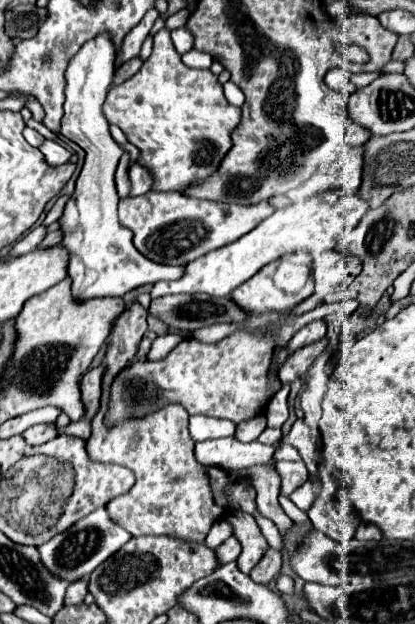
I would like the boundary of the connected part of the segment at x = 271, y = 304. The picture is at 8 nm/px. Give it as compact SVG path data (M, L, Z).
M269 263L269 267L261 267L261 271L257 271L257 275L249 279L249 283L243 283L241 287L237 287L237 291L233 291L231 299L241 309L259 315L267 311L285 313L313 293L313 279L309 279L299 293L279 291L277 287L273 287L273 269L275 269L273 263Z

